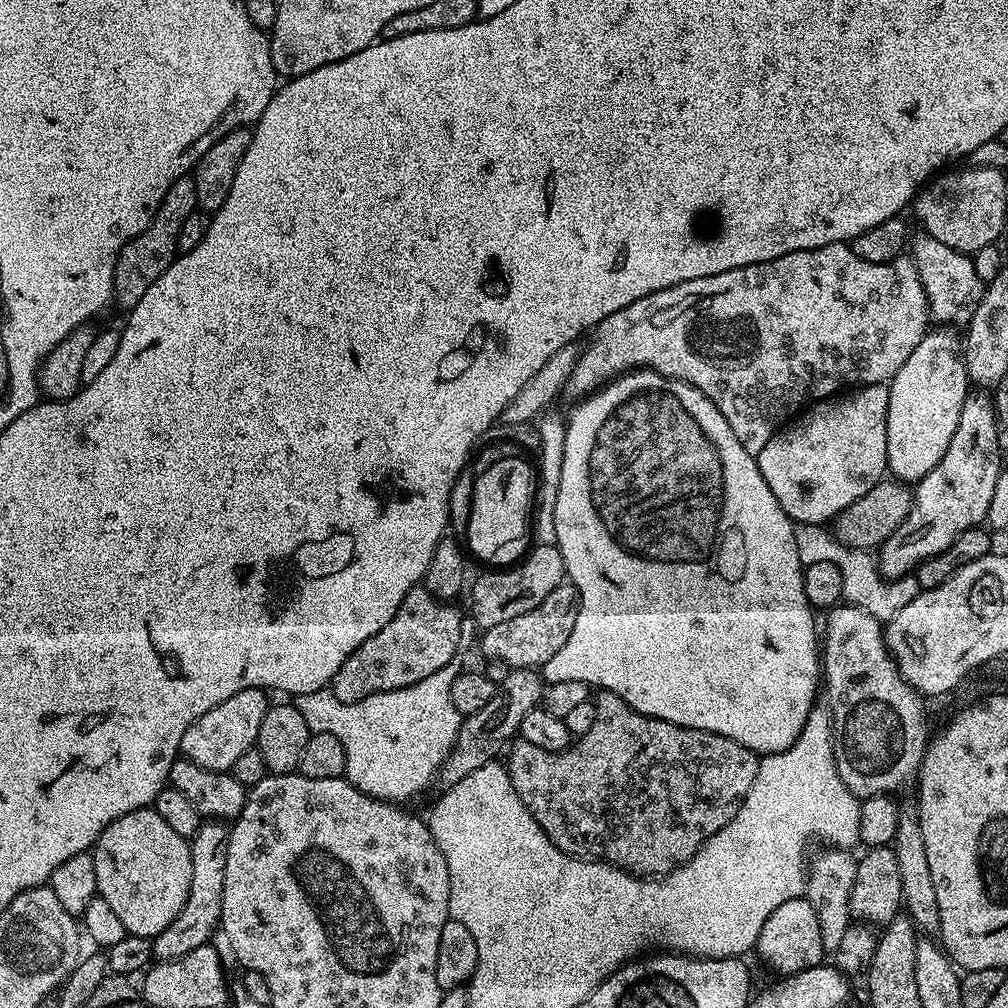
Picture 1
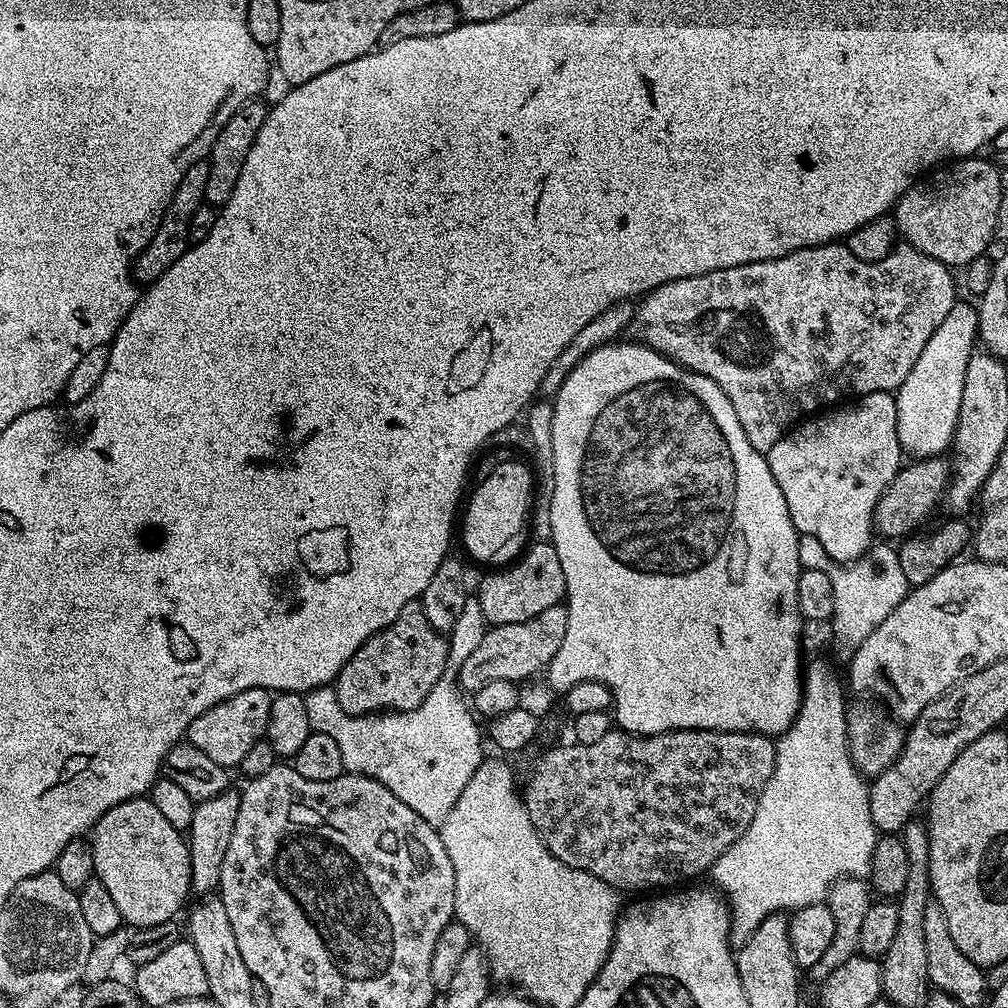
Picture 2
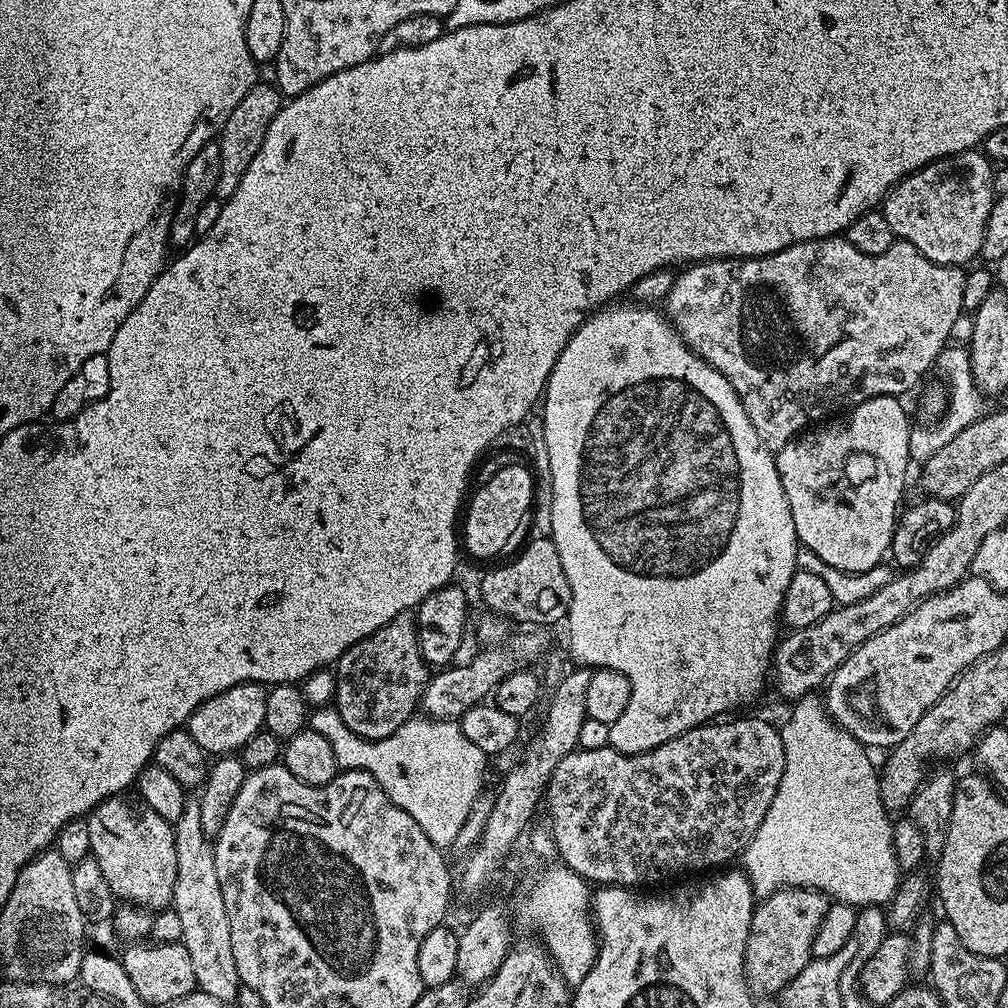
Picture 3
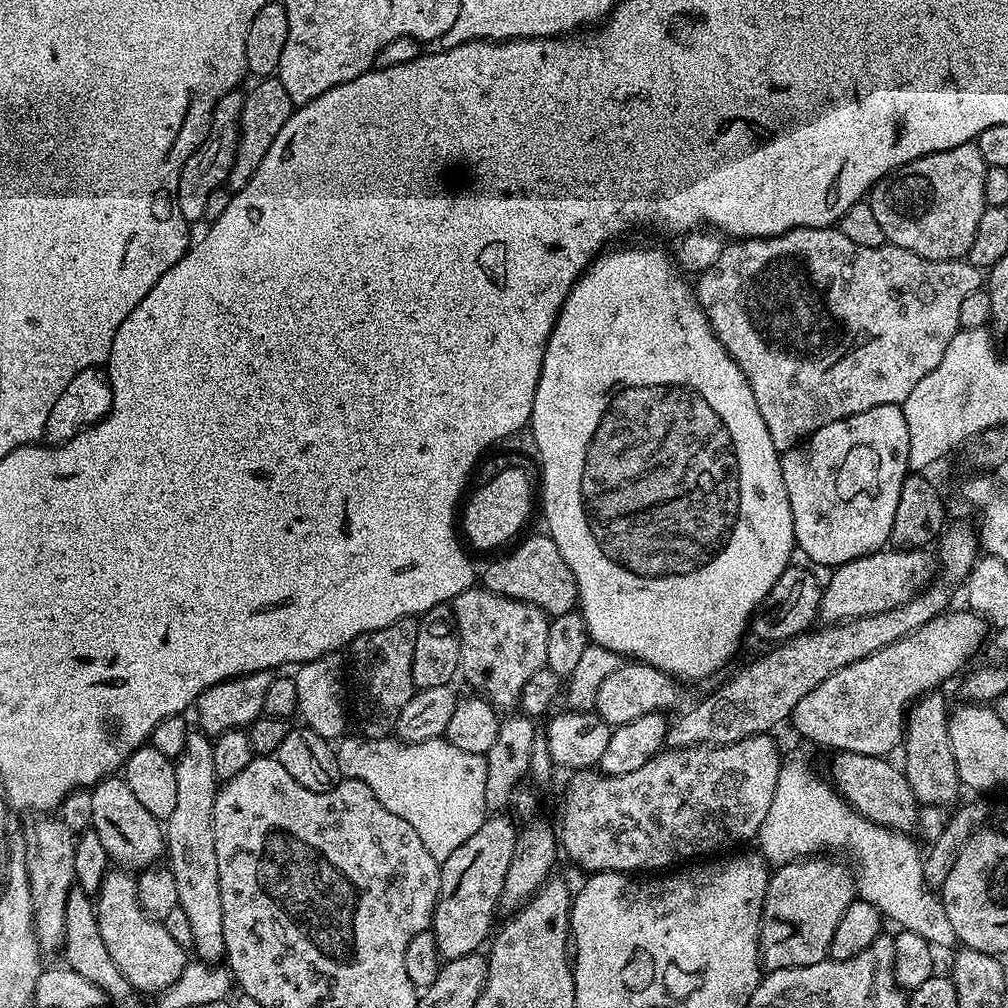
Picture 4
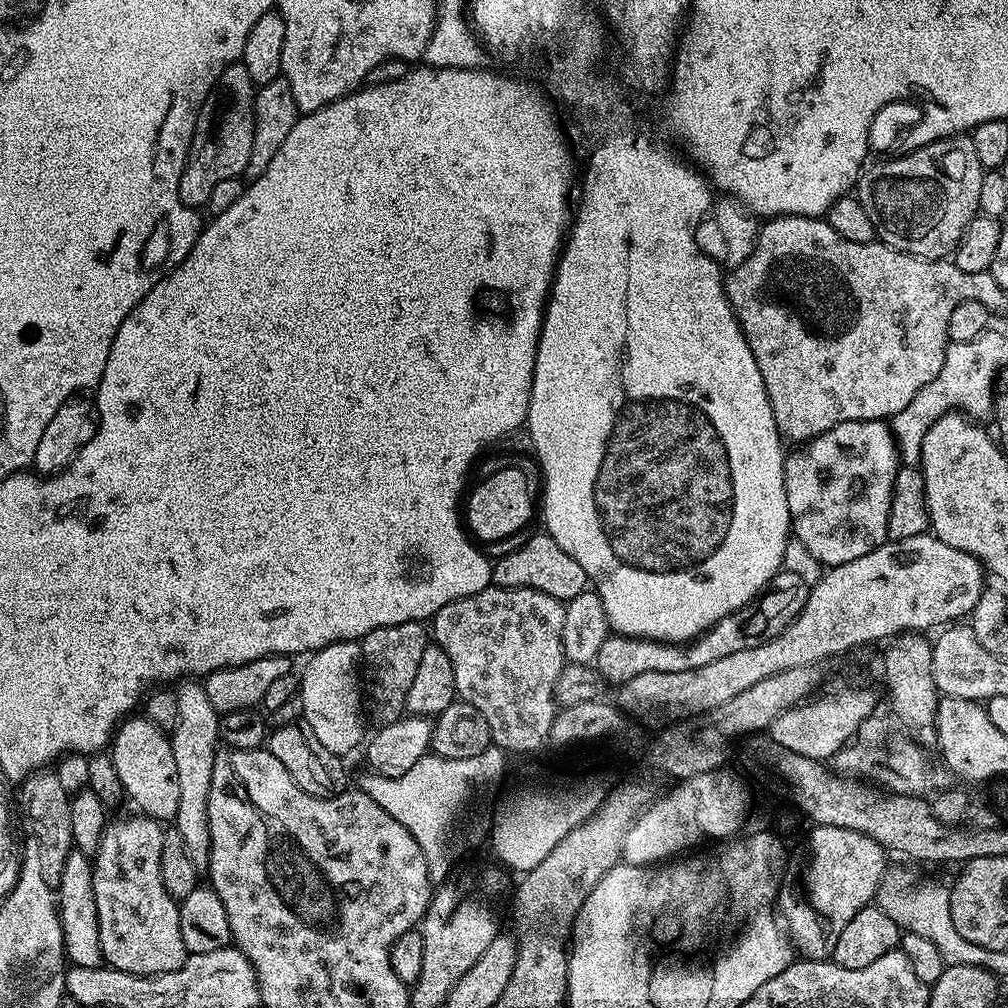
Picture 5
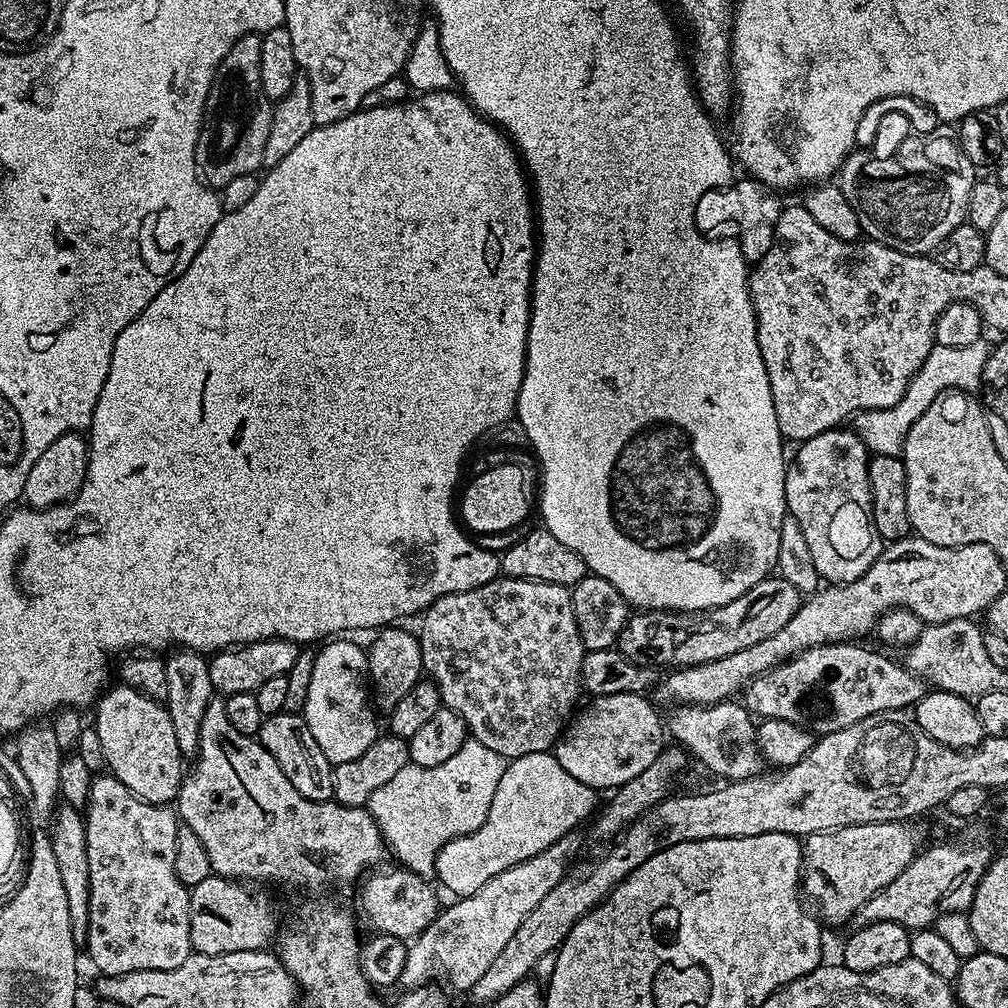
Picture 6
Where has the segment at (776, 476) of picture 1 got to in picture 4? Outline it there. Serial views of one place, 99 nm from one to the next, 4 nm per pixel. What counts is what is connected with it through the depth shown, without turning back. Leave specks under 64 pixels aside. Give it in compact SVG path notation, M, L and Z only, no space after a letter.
M899 404L874 406L874 410L862 410L862 414L830 422L789 452L783 453L780 458L780 473L786 494L790 498L796 548L810 554L813 564L825 566L839 566L854 558L881 551L892 538L898 494L902 494L904 478L910 472L909 454L910 434L903 407Z

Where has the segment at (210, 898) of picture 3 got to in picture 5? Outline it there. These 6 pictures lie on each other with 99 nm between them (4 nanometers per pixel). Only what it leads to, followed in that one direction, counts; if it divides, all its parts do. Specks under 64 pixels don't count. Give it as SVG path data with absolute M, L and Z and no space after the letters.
M185 678L175 685L174 691L178 702L178 722L170 733L178 773L178 814L174 830L182 838L182 846L186 846L186 854L190 854L197 869L204 870L208 867L210 854L208 803L210 778L214 778L214 758L221 743L221 713L216 712L210 698L206 698L206 690L199 679Z

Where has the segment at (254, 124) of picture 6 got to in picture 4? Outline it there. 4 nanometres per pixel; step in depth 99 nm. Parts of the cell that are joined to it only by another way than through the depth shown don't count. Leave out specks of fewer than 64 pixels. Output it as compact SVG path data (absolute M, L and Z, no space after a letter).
M237 90L228 92L216 103L216 108L212 112L212 125L202 142L202 146L198 146L194 150L194 154L190 154L190 158L186 158L186 162L180 167L180 173L176 179L174 189L174 199L180 206L182 218L186 221L203 221L204 211L206 210L206 198L210 198L213 190L225 187L228 183L230 166L234 164L236 143L240 137L238 125L244 98L245 93Z

